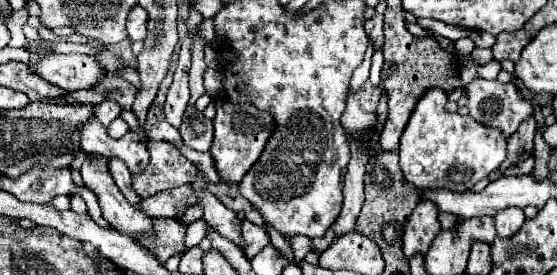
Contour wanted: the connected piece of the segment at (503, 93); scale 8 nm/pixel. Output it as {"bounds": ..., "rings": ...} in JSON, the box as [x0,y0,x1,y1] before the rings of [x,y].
{"bounds":[466,76,532,138],"rings":[[[476,76],[466,84],[470,116],[490,128],[498,128],[506,138],[518,130],[518,126],[532,116],[532,104],[524,104],[518,98],[514,84],[502,84],[498,80],[484,80]]]}

